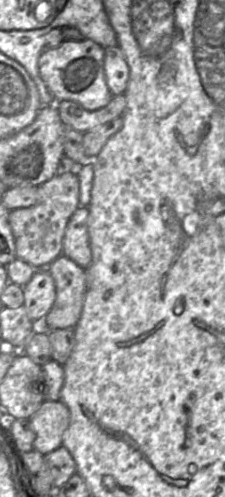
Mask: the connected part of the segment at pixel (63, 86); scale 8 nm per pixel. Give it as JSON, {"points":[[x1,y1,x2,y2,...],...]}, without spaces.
{"points":[[64,40,58,47,41,54,38,68,55,101,71,100,94,111,105,107,113,97,106,83,104,59,105,48,93,40]]}

